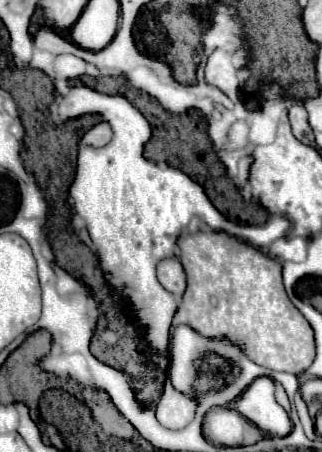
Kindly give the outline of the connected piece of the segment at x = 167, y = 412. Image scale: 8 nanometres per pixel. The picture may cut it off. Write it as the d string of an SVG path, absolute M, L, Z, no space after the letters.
M171 383L165 385L157 403L157 419L169 429L185 427L193 417L181 417L181 395L171 395Z

